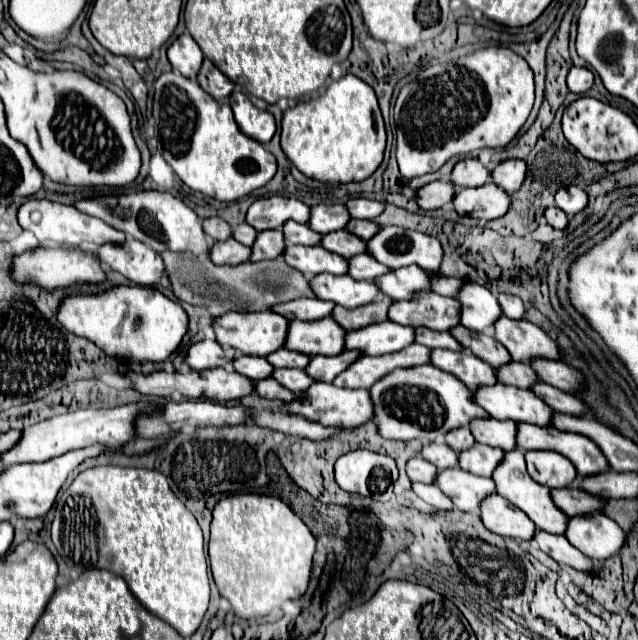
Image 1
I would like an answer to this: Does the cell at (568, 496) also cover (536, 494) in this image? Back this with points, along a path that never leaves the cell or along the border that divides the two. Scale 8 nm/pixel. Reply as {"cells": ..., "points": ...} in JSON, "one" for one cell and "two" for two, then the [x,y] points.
{"cells":"two","points":[[550,490],[553,503],[556,504],[556,506],[560,508],[562,512],[565,512],[565,515],[568,515],[568,517]]}

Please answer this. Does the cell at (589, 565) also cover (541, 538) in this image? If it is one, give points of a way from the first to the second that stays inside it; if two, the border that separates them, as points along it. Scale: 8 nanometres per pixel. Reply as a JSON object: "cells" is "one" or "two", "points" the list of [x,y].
{"cells":"one","points":[[565,549]]}

